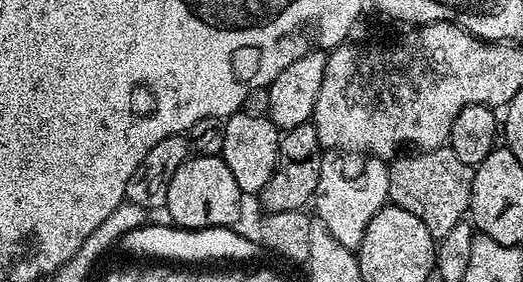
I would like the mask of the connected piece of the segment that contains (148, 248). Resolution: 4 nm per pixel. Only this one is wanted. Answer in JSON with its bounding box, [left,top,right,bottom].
[118,223,264,263]

